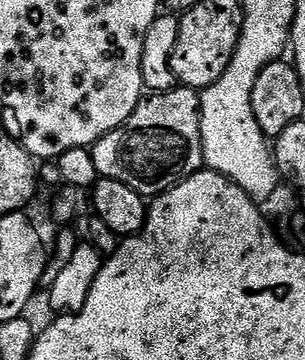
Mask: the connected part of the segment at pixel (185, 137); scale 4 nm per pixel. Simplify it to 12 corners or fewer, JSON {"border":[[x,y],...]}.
{"border":[[200,92],[141,99],[92,145],[97,173],[155,198],[205,167]]}

